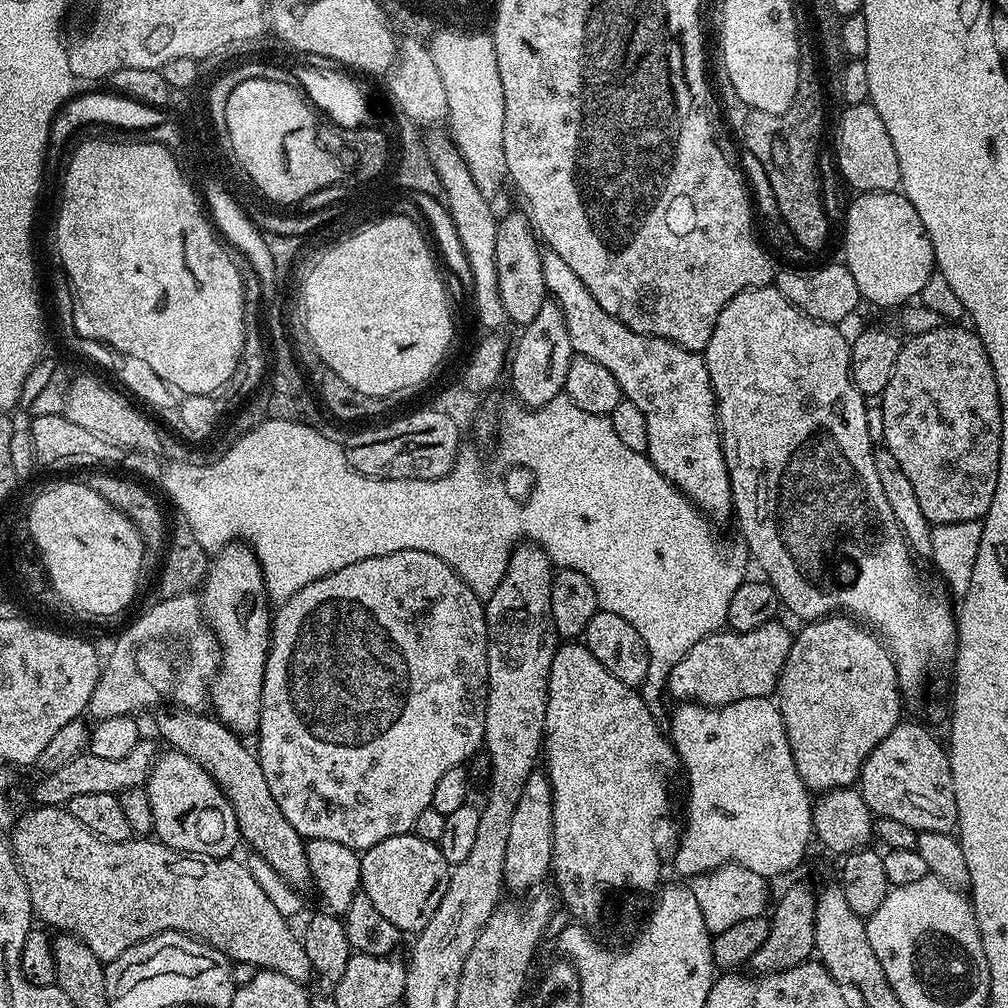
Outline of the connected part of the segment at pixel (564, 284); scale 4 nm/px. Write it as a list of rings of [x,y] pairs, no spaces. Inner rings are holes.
[[[545,247],[542,251],[542,278],[548,287],[548,296],[556,302],[561,308],[562,314],[565,315],[566,328],[569,330],[570,346],[573,353],[586,358],[594,358],[594,362],[602,362],[602,366],[606,366],[606,370],[610,370],[610,374],[614,374],[614,378],[618,382],[623,399],[634,402],[634,406],[638,406],[638,410],[642,410],[642,415],[646,417],[646,438],[648,439],[648,451],[646,453],[648,461],[655,466],[656,469],[670,481],[676,485],[709,520],[719,522],[733,515],[732,507],[732,491],[730,490],[730,474],[726,470],[726,458],[724,451],[720,445],[720,426],[716,418],[716,395],[712,389],[710,382],[710,374],[708,367],[704,361],[703,355],[699,352],[691,352],[682,346],[678,346],[669,340],[663,340],[657,336],[643,336],[634,330],[630,330],[622,322],[618,322],[618,318],[614,318],[610,314],[606,314],[606,310],[602,310],[602,306],[598,306],[598,302],[594,302],[594,294],[590,294],[590,290],[586,290],[586,286],[582,286],[582,278],[578,278],[578,274],[574,274],[574,270],[570,270],[570,266],[566,266],[566,262],[558,254],[554,254],[554,250]]]

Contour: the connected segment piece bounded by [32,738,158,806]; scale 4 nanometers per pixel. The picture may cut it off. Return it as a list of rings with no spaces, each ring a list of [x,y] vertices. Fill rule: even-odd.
[[[140,739],[134,750],[126,754],[126,758],[97,758],[93,752],[81,752],[78,758],[66,762],[66,766],[58,766],[58,770],[39,777],[41,780],[32,792],[36,798],[35,803],[40,806],[66,806],[70,798],[78,798],[81,794],[119,794],[141,787],[152,772],[158,755],[157,741],[152,740]]]

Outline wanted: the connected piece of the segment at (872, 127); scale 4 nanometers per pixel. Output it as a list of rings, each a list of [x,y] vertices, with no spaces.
[[[871,102],[850,104],[843,109],[840,125],[836,128],[836,164],[850,187],[861,192],[895,192],[900,188],[898,154],[894,154],[894,142],[886,131],[878,110]]]

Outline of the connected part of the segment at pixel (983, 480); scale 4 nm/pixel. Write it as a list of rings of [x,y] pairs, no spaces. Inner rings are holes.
[[[945,326],[938,330],[926,330],[926,334],[907,337],[898,350],[898,362],[894,362],[894,374],[890,374],[890,382],[882,393],[884,400],[884,440],[883,447],[898,458],[898,466],[910,478],[910,486],[914,486],[914,494],[918,498],[918,506],[922,506],[922,514],[933,525],[937,524],[970,524],[983,521],[990,510],[990,502],[994,502],[994,494],[998,486],[998,466],[1000,465],[1000,439],[1002,438],[1002,414],[1000,413],[1000,395],[998,382],[994,378],[994,366],[990,366],[990,358],[982,346],[980,337],[971,327]]]

